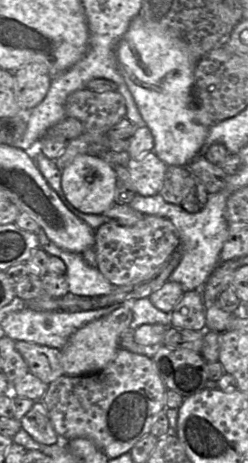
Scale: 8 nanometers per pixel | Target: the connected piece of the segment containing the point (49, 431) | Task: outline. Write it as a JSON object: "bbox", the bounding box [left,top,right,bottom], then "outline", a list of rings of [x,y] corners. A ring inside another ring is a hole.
{"bbox":[20,401,59,445],"outline":[[[34,401],[32,408],[23,416],[20,423],[21,429],[40,444],[53,445],[59,441],[42,401]]]}

